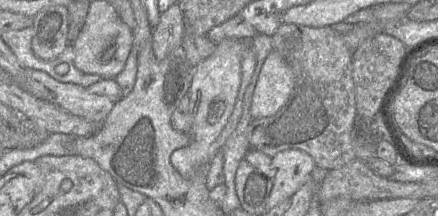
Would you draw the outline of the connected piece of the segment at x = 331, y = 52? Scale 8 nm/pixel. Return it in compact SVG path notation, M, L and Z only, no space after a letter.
M282 23L272 37L273 50L285 60L294 76L293 90L283 107L273 116L253 119L247 139L250 149L258 150L270 158L278 152L299 149L308 153L319 169L330 171L357 159L353 147L356 95L352 78L353 52L346 46L343 34L332 27L313 28Z

